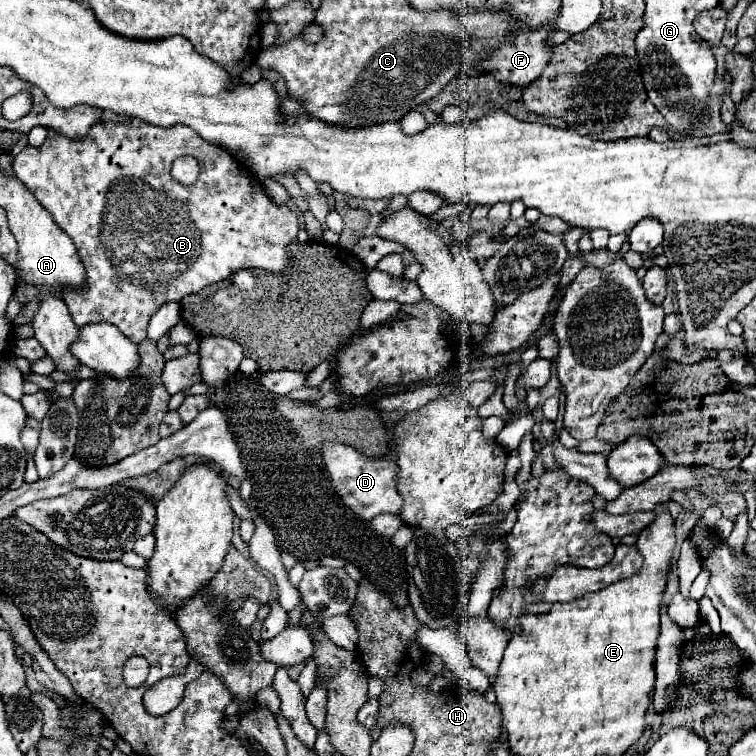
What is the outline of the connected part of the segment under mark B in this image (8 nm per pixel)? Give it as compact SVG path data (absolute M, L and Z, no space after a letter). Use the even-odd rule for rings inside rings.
M129 120L129 122L99 122L91 128L91 132L83 138L83 140L67 140L65 136L51 136L47 138L41 146L27 146L23 148L15 160L13 160L13 170L21 182L34 194L35 198L51 213L53 220L57 222L57 226L61 230L65 230L79 256L81 262L87 270L87 292L71 292L71 296L67 296L65 304L73 316L73 322L81 328L87 324L99 324L99 322L109 322L115 324L125 336L129 336L135 342L141 342L145 338L145 330L147 330L147 322L149 318L167 302L179 302L189 294L197 294L201 288L227 280L231 274L235 274L237 270L245 270L245 268L261 268L261 270L269 270L269 272L283 272L291 262L291 252L289 246L295 242L297 232L299 232L299 222L295 212L287 206L287 204L275 204L263 184L257 180L257 176L251 176L251 172L247 168L239 168L239 162L225 150L219 148L207 140L203 140L195 130L183 126L183 124L175 124L171 128L159 128L153 124L147 124L143 120ZM179 156L193 156L199 166L201 166L201 174L197 178L197 182L193 186L183 186L179 184L173 176L171 176L171 164L175 158Z

